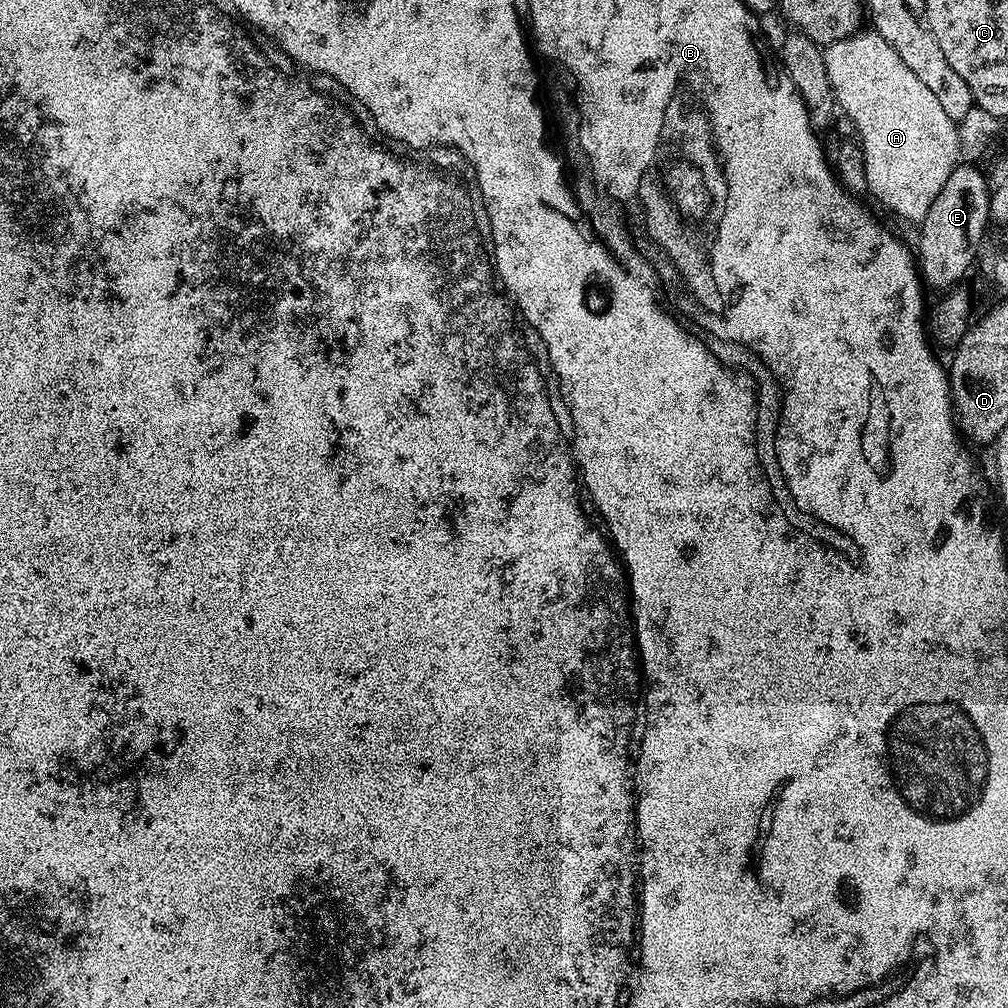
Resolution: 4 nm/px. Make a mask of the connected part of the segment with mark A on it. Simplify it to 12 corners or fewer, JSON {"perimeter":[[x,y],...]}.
{"perimeter":[[874,31],[823,53],[867,191],[924,220],[950,114]]}

